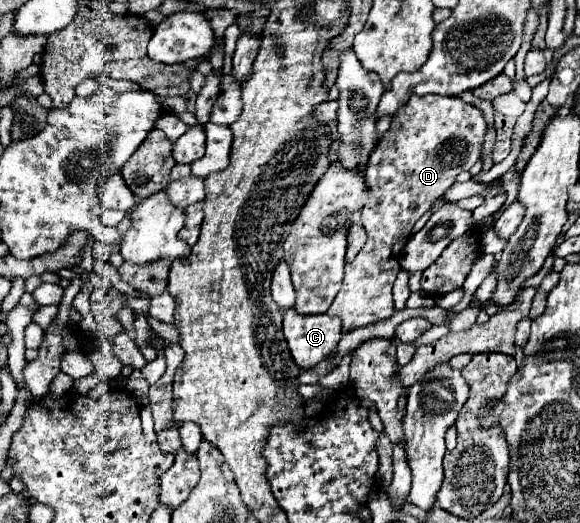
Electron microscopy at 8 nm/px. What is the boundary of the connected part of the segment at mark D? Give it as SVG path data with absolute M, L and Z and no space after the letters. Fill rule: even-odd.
M414 95L394 113L390 129L378 141L366 165L370 201L362 209L362 225L368 241L356 259L346 263L342 289L328 309L328 315L340 317L342 333L394 315L392 283L400 271L402 247L410 239L414 223L454 183L456 175L478 161L484 135L486 121L482 111L460 97Z

